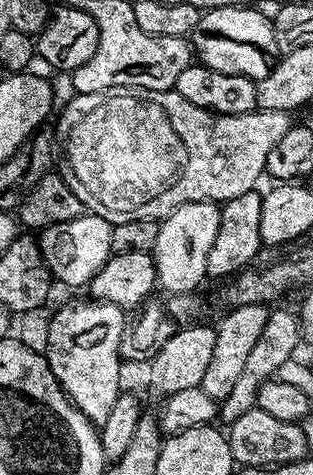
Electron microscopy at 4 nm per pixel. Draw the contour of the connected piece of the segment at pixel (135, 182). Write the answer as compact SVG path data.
M112 87L95 93L74 93L61 106L62 114L58 117L58 126L53 126L52 136L57 152L60 156L56 161L56 172L58 176L72 187L76 199L80 199L83 210L87 214L109 221L111 226L129 221L156 221L161 222L163 217L168 216L172 211L179 209L184 203L193 201L213 201L225 203L236 199L236 195L244 195L249 189L255 188L258 180L266 173L268 163L268 151L279 139L284 136L292 124L291 114L284 111L255 111L244 115L224 115L223 113L210 113L204 107L196 107L196 103L188 103L184 95L175 93L173 89L164 91L152 91L151 89L129 89L128 87Z

